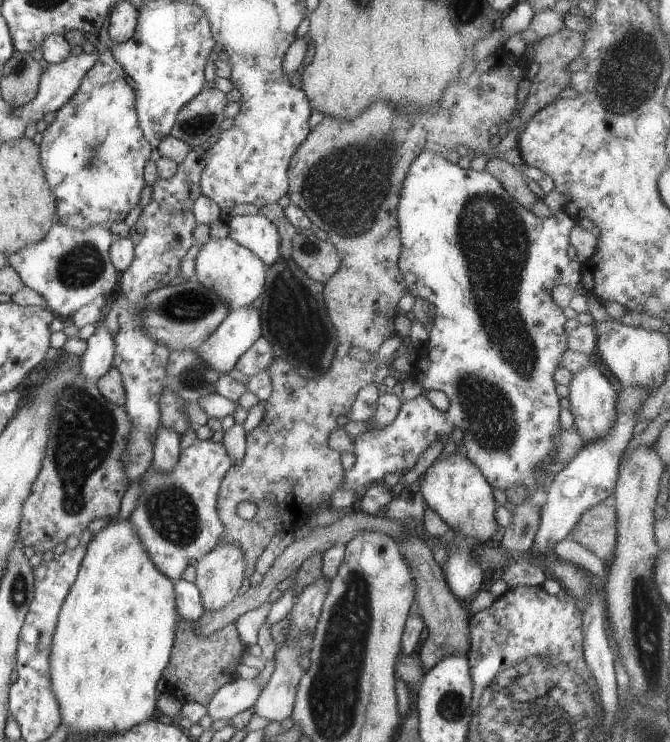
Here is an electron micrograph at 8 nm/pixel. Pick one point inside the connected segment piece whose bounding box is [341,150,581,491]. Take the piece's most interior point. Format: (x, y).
(488, 265)

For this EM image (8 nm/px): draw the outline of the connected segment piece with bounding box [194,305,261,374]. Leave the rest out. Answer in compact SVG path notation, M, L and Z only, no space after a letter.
M243 306L239 310L228 311L217 328L194 351L205 364L209 364L209 368L213 368L213 372L226 374L259 336L259 309Z

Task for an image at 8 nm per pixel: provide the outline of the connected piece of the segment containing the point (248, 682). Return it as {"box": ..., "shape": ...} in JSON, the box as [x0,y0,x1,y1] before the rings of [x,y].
{"box":[205,676,261,721],"shape":[[[238,676],[224,684],[205,705],[206,715],[212,721],[230,719],[237,713],[252,707],[261,692],[261,686],[253,679]]]}

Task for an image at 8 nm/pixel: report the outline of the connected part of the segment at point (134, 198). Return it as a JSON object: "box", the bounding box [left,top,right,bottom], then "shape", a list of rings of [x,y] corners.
{"box":[38,35,152,230],"shape":[[[96,35],[90,37],[90,39],[94,45],[94,50],[97,51],[99,56],[97,56],[94,65],[85,71],[75,94],[73,94],[67,102],[64,102],[63,106],[55,112],[53,120],[47,124],[47,127],[45,127],[41,133],[41,142],[38,144],[40,147],[41,170],[44,172],[45,182],[47,182],[56,198],[55,219],[61,222],[61,224],[73,228],[73,230],[85,230],[90,226],[104,226],[109,229],[110,224],[113,222],[123,221],[129,210],[131,210],[139,200],[139,193],[144,185],[143,166],[145,166],[145,162],[147,162],[149,158],[149,152],[151,152],[152,149],[151,146],[149,146],[149,142],[144,139],[143,133],[139,128],[135,112],[135,94],[133,94],[133,90],[125,82],[125,71],[113,60],[113,56],[111,56],[111,52],[109,52],[109,47],[105,46],[103,42],[99,42],[99,40],[96,39]]]}

